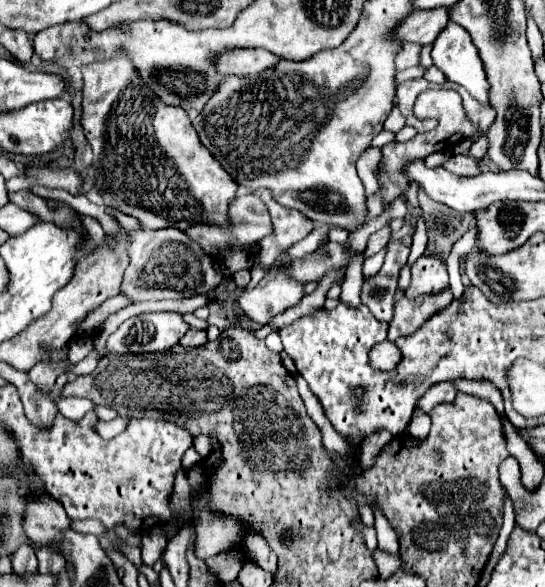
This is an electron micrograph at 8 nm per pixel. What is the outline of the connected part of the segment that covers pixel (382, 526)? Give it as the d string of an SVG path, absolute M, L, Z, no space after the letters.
M376 504L372 506L372 512L374 512L374 528L378 532L378 548L394 554L398 550L398 536L394 528L388 524L384 512Z

